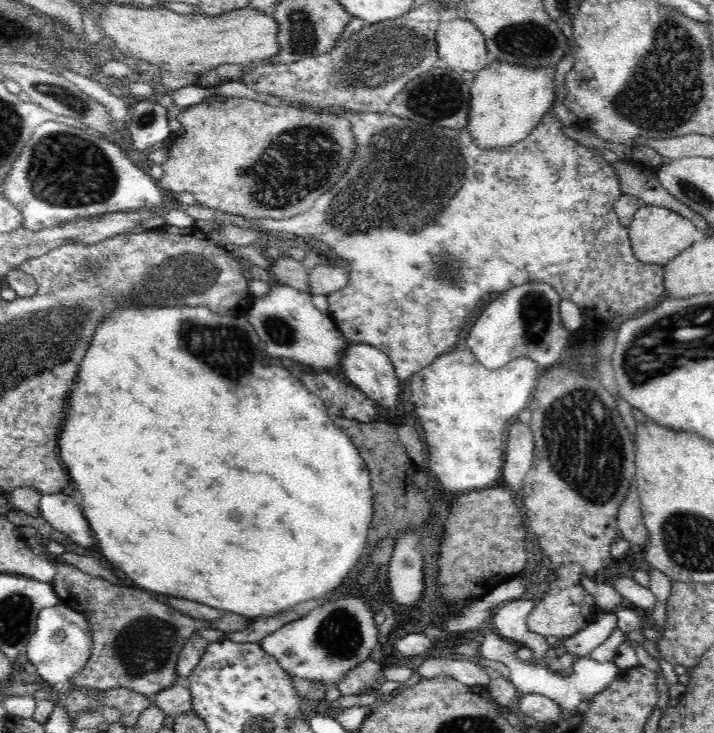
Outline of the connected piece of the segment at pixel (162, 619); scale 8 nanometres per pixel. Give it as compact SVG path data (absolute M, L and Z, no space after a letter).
M69 562L57 565L52 585L61 602L82 613L92 629L92 654L86 666L70 680L74 686L99 690L128 688L138 694L156 694L176 684L179 676L175 664L180 651L192 636L197 635L198 630L213 628L224 636L246 630L251 620L228 612L211 621L192 618L160 602L144 589L116 585L102 577L92 576Z

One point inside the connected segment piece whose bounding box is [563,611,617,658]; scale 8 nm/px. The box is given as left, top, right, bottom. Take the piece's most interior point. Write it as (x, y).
(582, 643)

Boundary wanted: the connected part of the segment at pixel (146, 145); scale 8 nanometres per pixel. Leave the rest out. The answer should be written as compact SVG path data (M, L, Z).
M143 100L133 106L126 130L132 138L132 146L140 153L147 153L156 142L172 139L167 109L155 100Z

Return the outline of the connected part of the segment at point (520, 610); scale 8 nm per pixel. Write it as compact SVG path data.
M510 600L510 602L506 602L496 609L490 625L501 637L512 638L512 640L516 640L516 642L521 643L524 647L530 648L534 654L532 656L533 662L543 662L544 658L552 653L552 647L548 645L546 637L528 630L527 618L534 606L535 604L532 600Z

